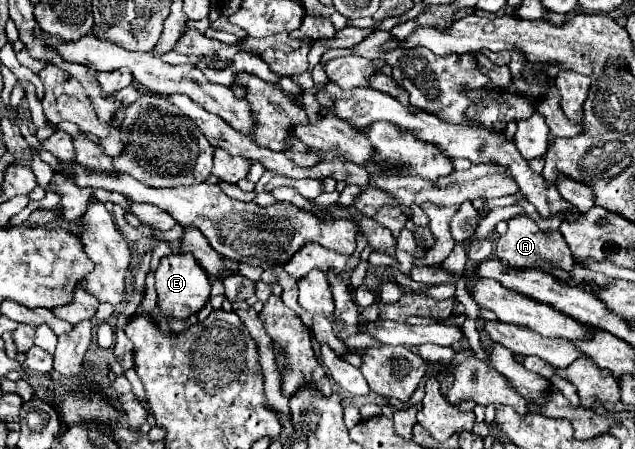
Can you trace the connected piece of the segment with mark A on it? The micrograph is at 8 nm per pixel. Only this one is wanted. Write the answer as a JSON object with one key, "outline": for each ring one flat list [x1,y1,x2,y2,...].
{"outline":[[524,215,508,221,506,235,500,237,496,243,496,259,506,263,508,267,516,267,516,269,538,269,544,265,552,265,552,267,558,267,562,271,572,271,572,265,574,265,570,247,562,239,562,235,558,231,542,233,536,227,536,223]]}

